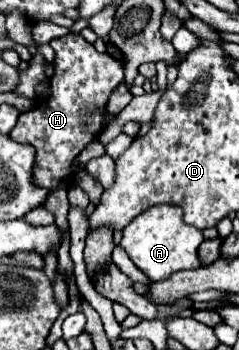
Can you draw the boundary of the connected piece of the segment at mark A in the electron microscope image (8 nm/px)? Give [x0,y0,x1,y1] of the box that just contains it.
[122,205,204,281]

